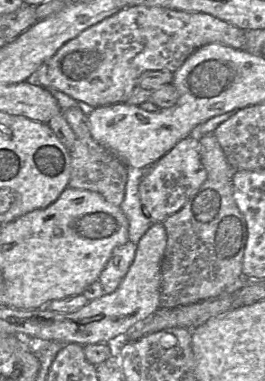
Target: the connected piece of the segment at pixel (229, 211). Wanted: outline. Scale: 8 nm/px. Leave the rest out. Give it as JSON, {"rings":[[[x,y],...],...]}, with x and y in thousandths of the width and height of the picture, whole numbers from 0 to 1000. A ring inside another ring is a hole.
{"rings":[[[781,470],[672,556],[611,585],[630,635],[608,693],[604,806],[668,806],[823,780],[917,724],[936,606],[879,520],[875,472]]]}

